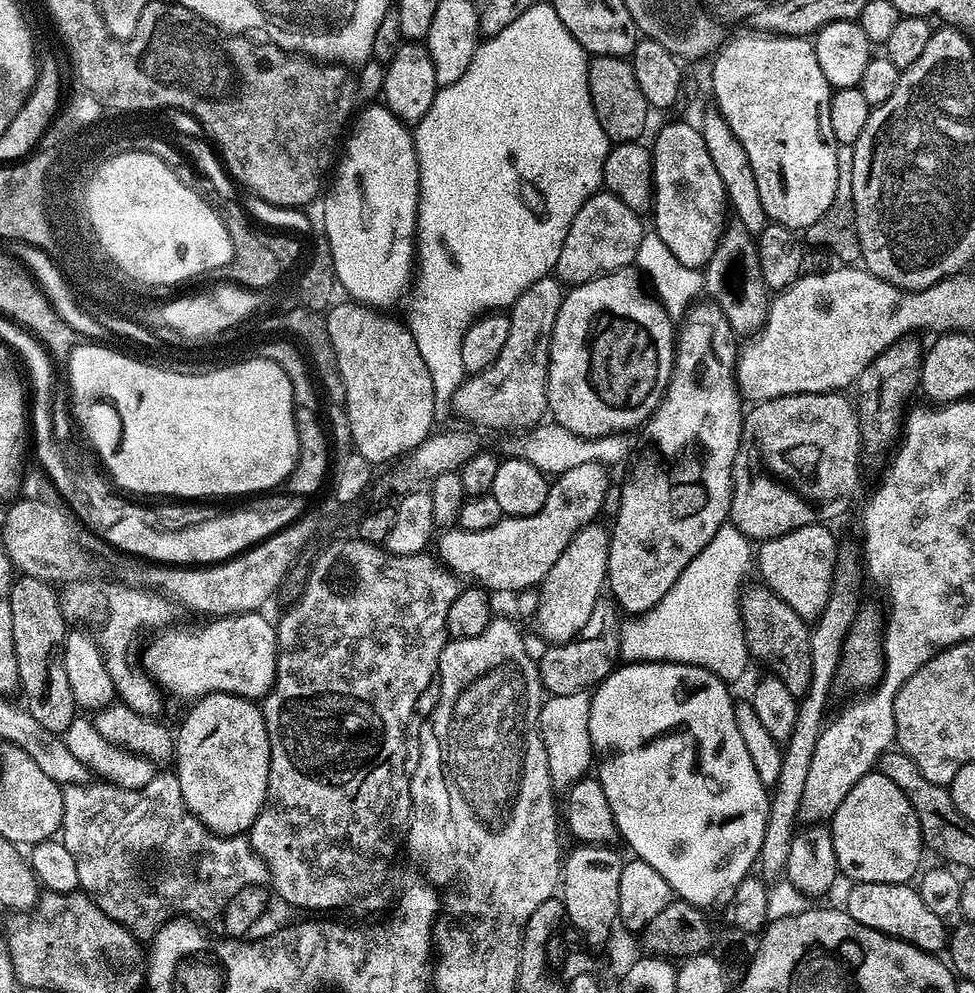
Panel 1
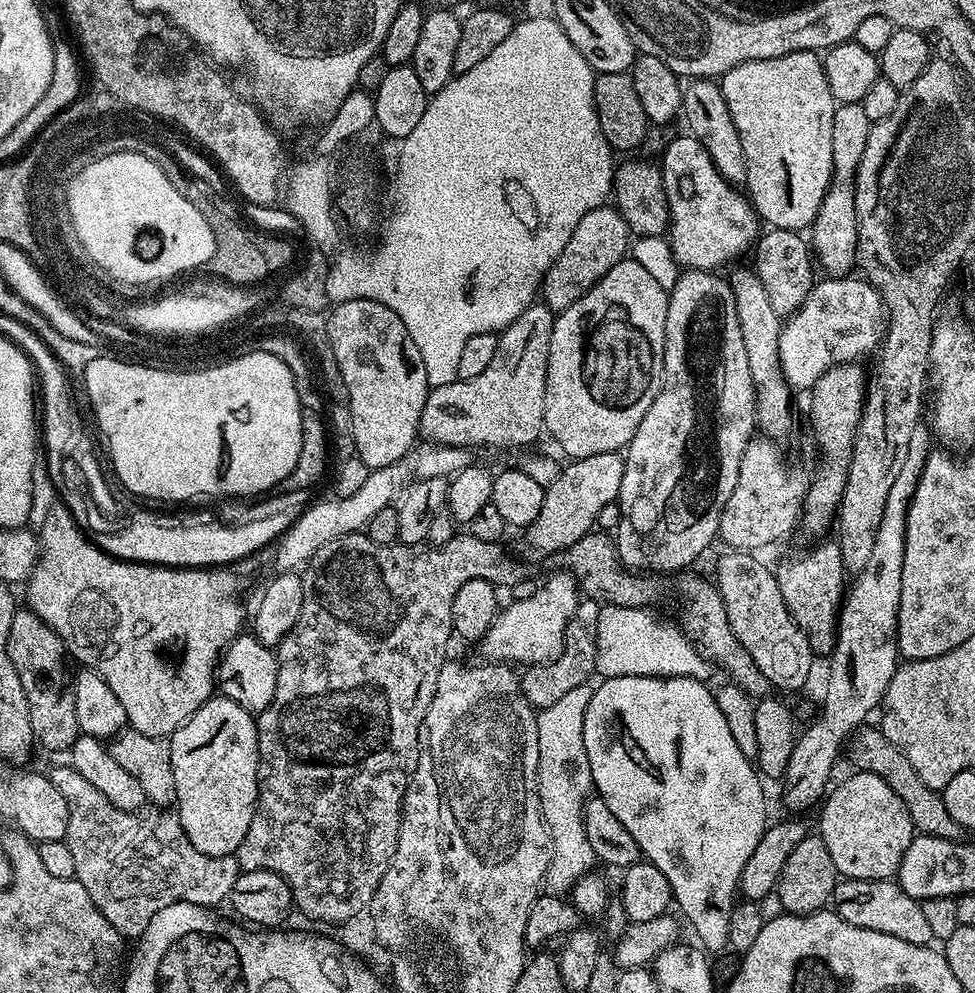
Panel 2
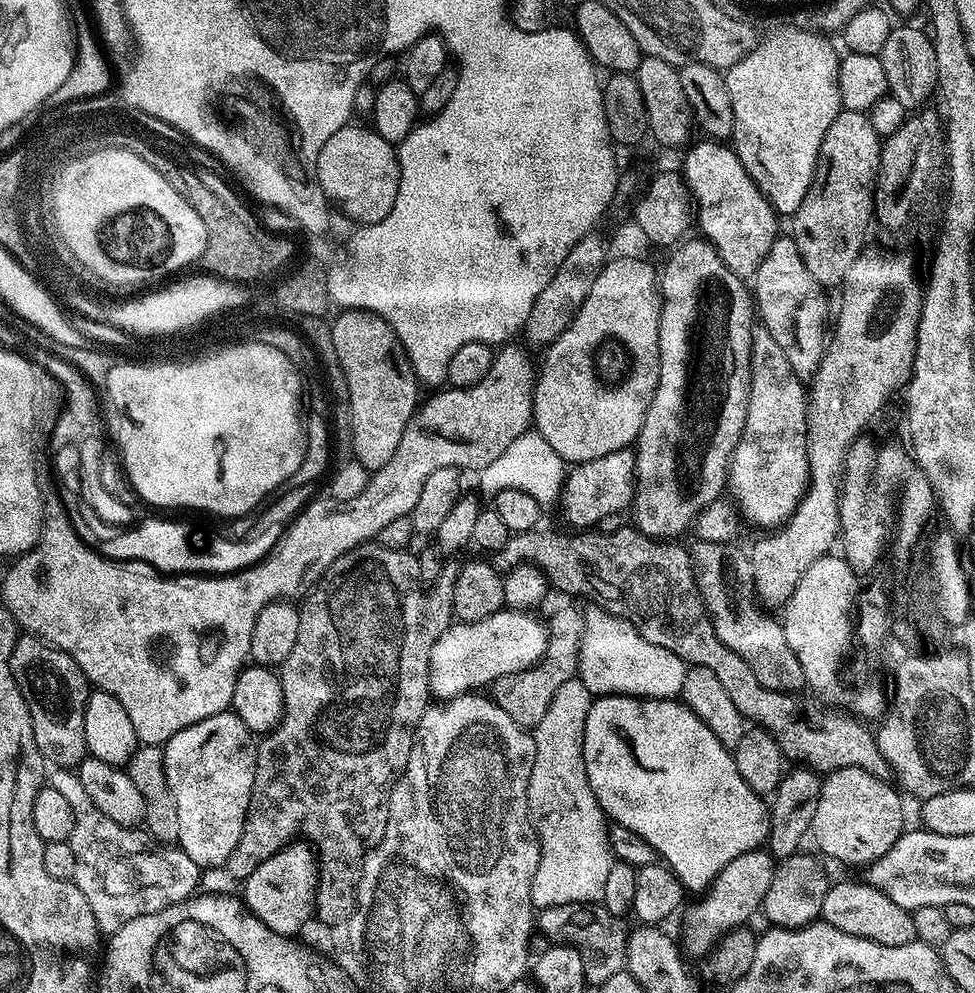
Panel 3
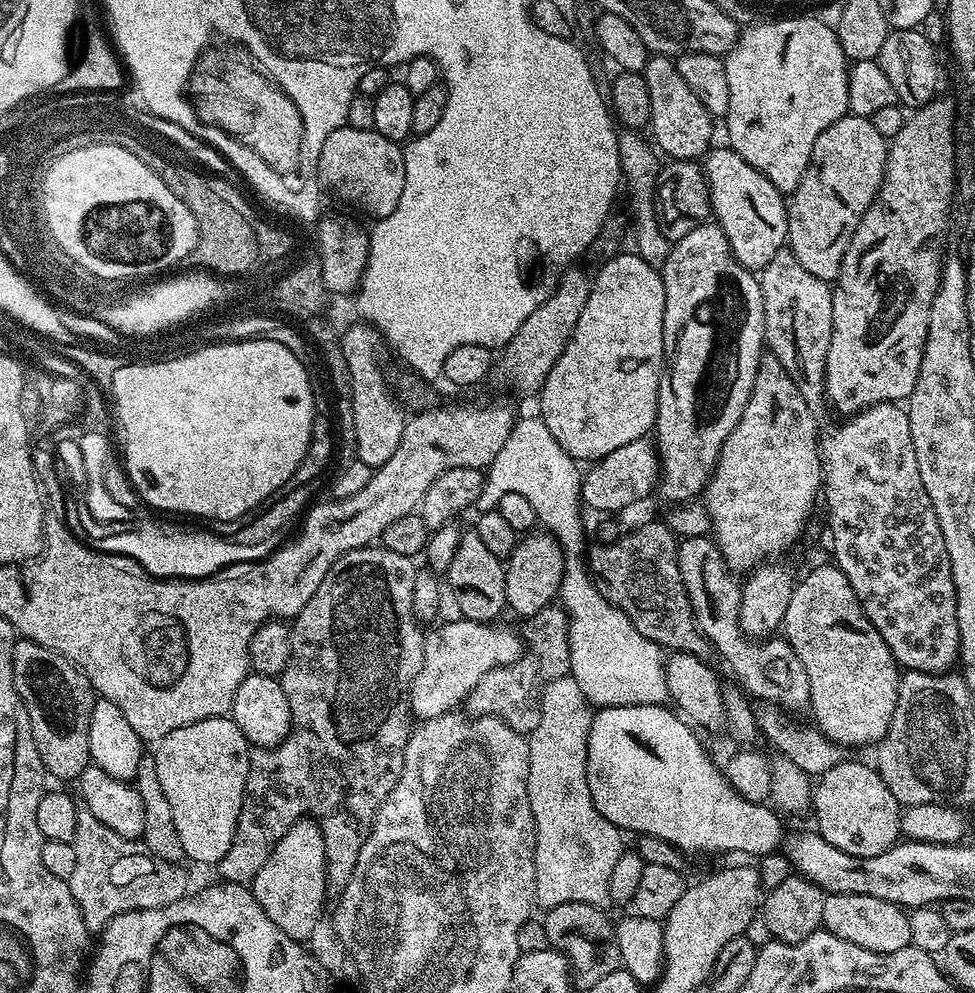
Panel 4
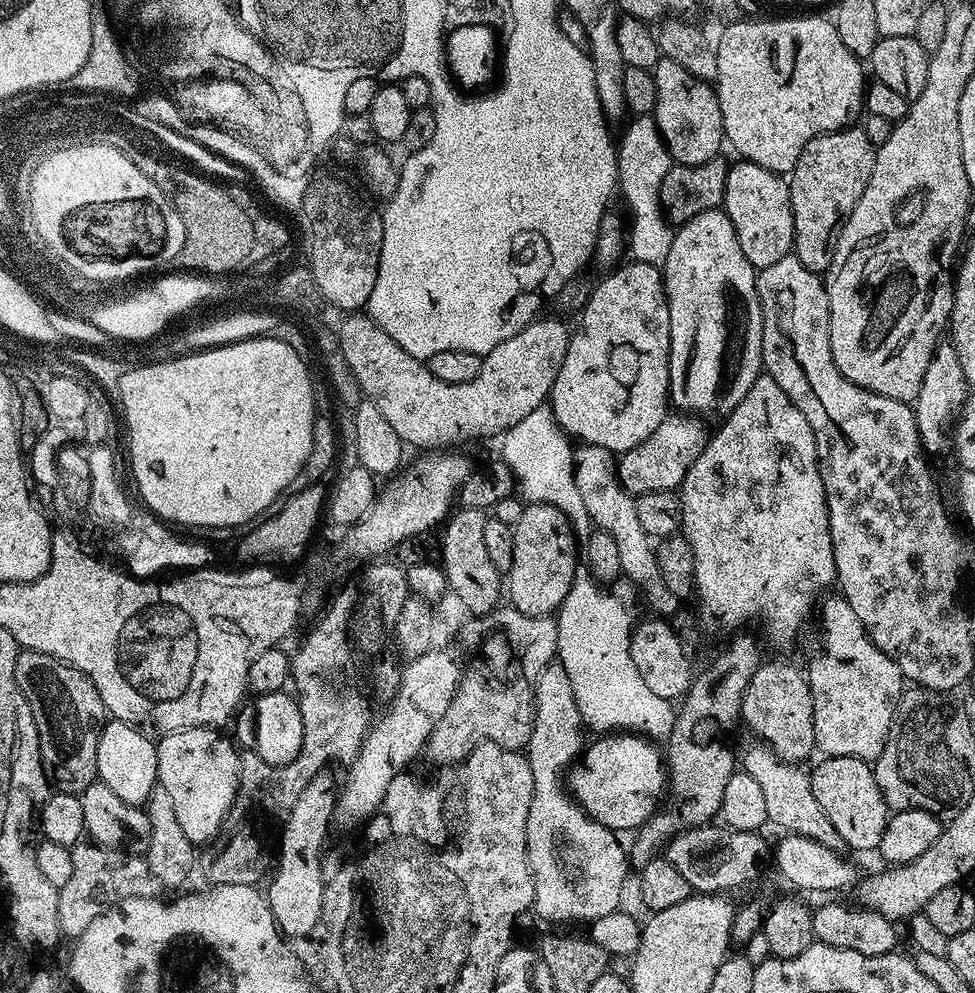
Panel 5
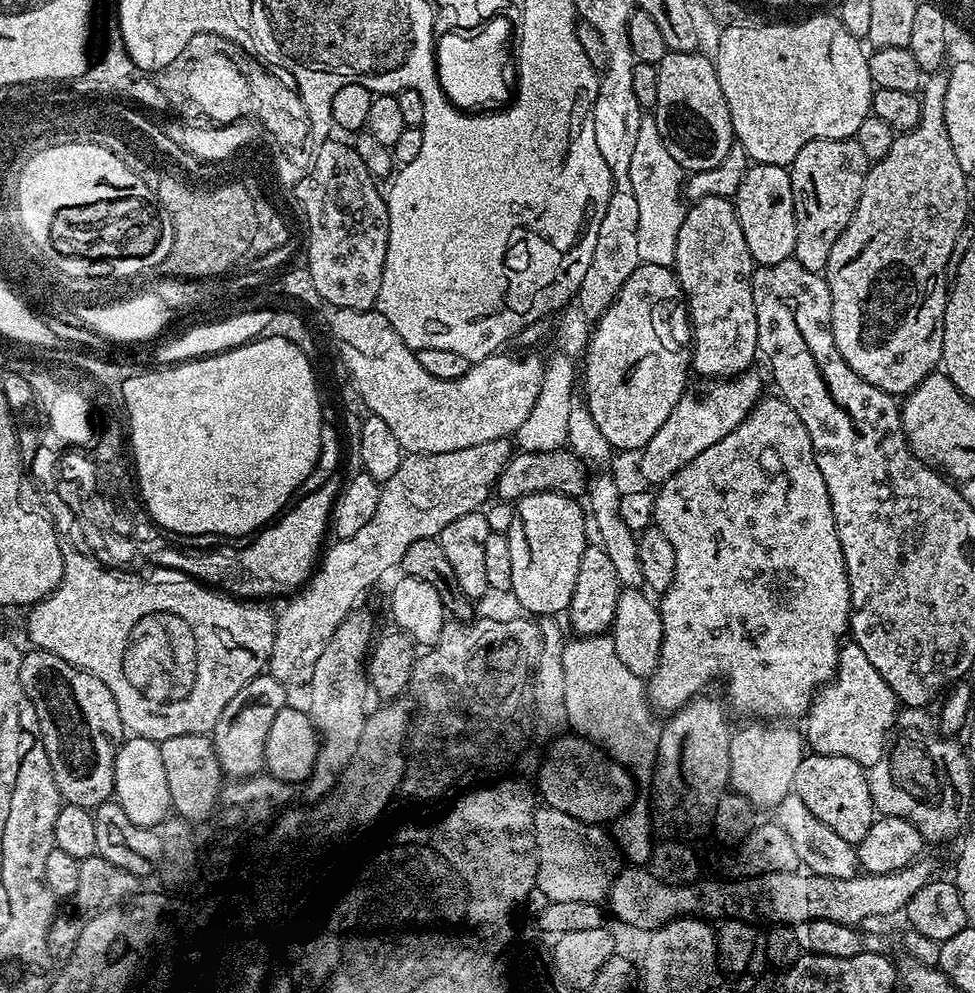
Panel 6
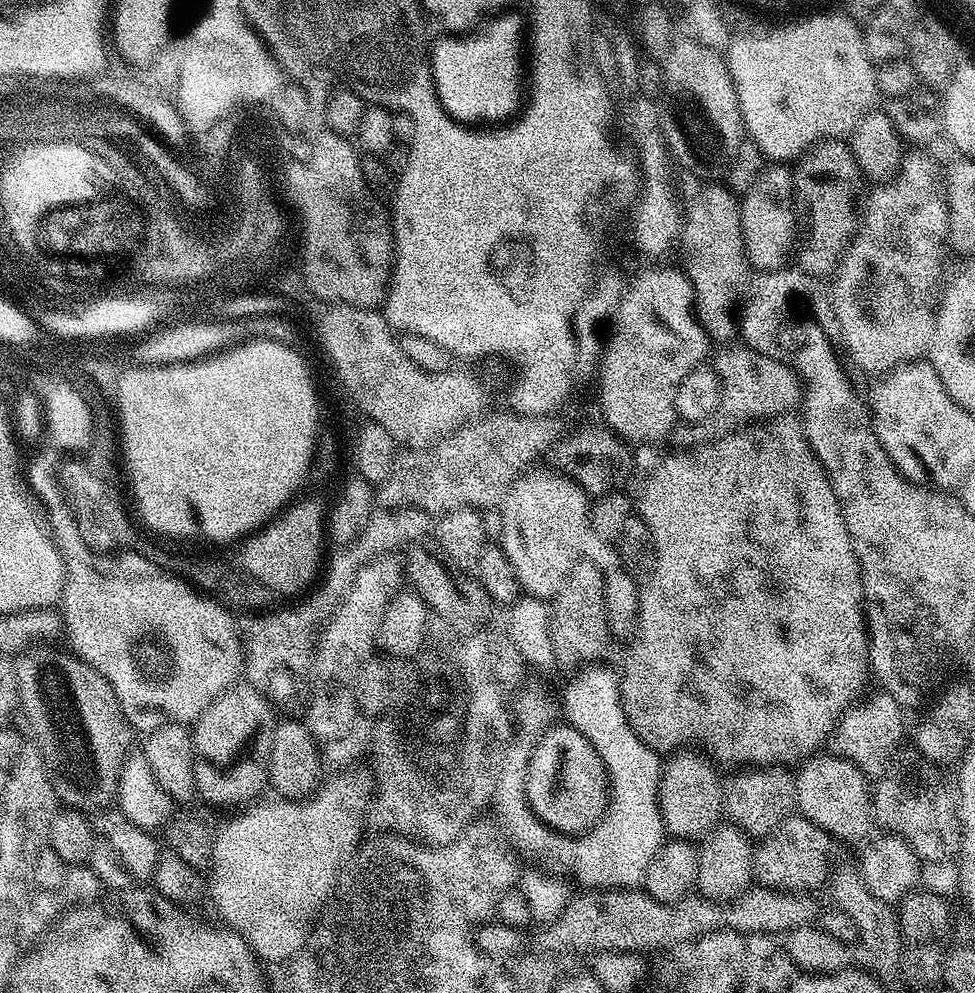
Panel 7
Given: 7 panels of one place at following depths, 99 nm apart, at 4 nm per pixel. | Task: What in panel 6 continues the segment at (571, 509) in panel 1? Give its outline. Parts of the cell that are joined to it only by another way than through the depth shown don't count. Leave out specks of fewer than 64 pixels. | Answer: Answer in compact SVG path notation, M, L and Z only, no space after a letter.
M756 370L739 372L731 378L720 378L705 396L695 400L692 394L685 395L684 399L670 410L670 418L662 422L662 426L646 442L646 446L639 453L640 472L653 486L659 486L665 480L669 480L682 466L694 462L702 450L714 446L714 442L722 442L730 430L737 428L748 417L748 411L756 406L756 403L765 395L766 389L760 381Z

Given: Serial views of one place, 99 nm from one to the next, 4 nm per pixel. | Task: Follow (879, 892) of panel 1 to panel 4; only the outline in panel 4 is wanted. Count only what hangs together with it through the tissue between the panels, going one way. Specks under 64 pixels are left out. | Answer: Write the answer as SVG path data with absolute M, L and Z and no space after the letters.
M834 892L825 895L822 906L822 928L823 931L843 938L845 942L854 942L854 946L862 946L862 950L878 954L894 954L894 950L902 950L912 943L908 912L894 902L870 898L870 894Z

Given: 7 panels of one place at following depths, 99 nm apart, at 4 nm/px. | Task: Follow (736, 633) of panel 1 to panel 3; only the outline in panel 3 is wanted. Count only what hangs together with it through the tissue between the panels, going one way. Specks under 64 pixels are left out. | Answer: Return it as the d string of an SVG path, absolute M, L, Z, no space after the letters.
M588 606L583 609L584 637L580 647L580 667L578 679L584 683L586 690L590 690L593 697L602 696L639 696L653 700L676 698L684 691L684 683L689 665L685 664L678 654L670 654L670 650L662 650L662 646L654 646L646 642L638 634L638 630L622 617L610 614L604 608Z

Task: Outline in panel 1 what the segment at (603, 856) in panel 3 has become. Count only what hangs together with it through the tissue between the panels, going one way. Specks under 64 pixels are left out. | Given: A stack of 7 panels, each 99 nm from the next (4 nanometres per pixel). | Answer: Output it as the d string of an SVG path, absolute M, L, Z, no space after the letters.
M588 692L549 695L540 705L540 737L546 746L550 778L557 789L567 789L575 780L589 775L594 764L590 742L590 702Z

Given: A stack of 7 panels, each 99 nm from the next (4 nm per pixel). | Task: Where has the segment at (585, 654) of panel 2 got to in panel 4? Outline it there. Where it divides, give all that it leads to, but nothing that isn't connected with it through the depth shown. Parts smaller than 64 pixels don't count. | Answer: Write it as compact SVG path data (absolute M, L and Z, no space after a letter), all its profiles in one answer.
M549 606L534 614L522 629L526 651L512 664L496 667L474 686L466 699L466 708L474 716L496 716L515 732L530 734L538 726L540 693L554 676L570 672L568 613L560 606Z

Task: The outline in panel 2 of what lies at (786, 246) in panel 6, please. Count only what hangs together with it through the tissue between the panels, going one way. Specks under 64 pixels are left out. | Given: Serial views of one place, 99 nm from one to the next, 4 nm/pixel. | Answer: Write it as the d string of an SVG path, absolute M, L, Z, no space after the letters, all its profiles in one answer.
M679 134L674 138L666 146L658 167L668 203L666 240L672 243L671 259L681 269L720 270L723 264L738 259L747 248L749 251L755 245L762 232L762 221L749 197L722 178L710 154L706 154L691 134Z

